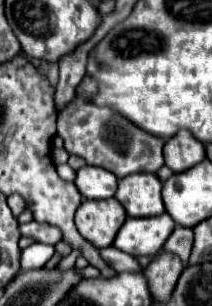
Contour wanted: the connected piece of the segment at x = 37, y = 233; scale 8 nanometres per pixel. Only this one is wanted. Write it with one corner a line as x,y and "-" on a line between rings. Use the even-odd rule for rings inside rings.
30,221
30,223
22,225
20,231
22,231
22,235
34,237
40,243
48,243
48,245
56,245
56,243
62,241
62,231
58,227
54,227
54,225
48,225
48,223

